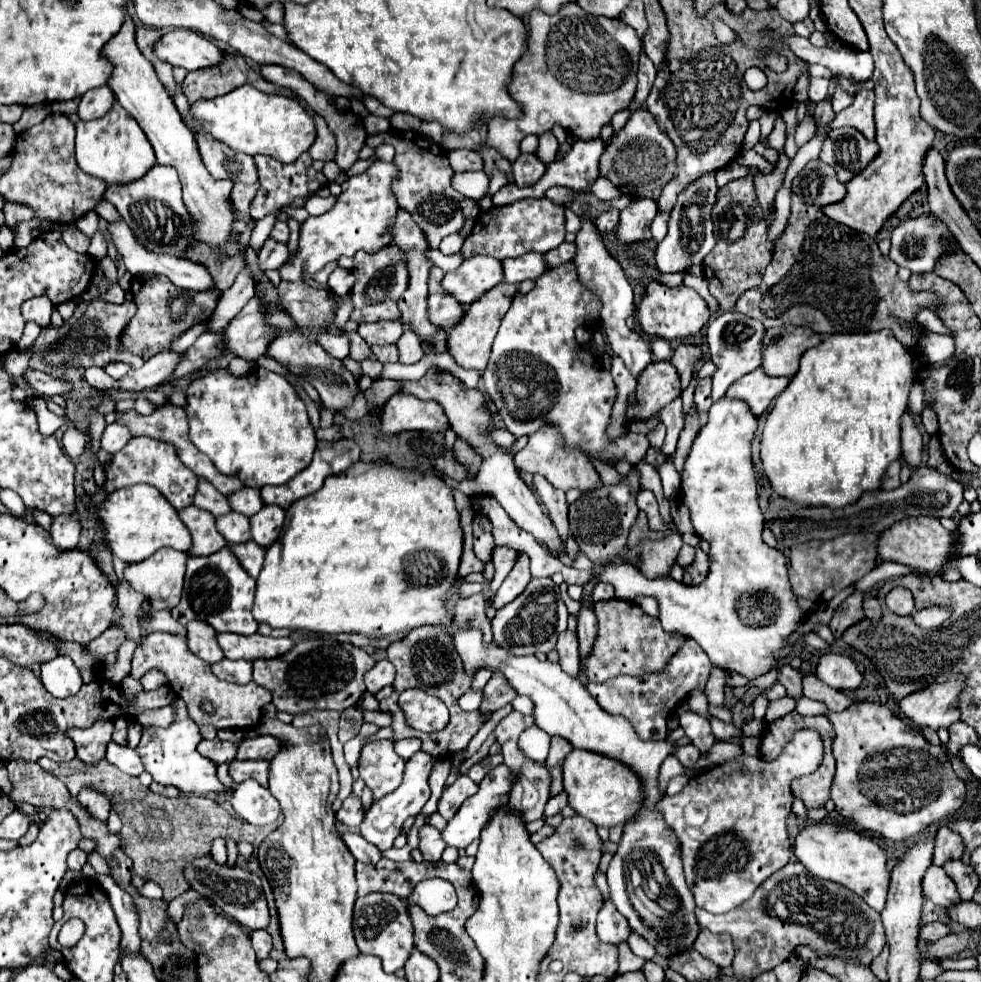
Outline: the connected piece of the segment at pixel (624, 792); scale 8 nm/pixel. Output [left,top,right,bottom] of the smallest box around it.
[562,749,642,827]

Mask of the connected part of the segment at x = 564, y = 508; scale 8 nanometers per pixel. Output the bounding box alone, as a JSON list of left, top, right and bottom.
[534,475,570,541]

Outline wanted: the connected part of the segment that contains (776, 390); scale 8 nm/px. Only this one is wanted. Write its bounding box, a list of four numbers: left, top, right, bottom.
[726,369,788,417]

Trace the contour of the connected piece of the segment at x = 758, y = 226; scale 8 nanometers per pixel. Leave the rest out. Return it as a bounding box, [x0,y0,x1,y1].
[704,175,774,311]

